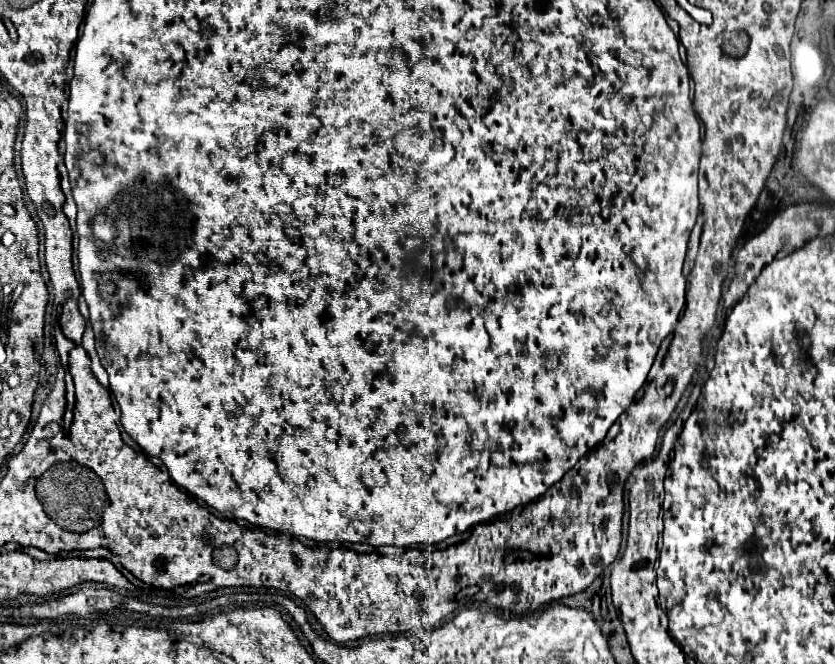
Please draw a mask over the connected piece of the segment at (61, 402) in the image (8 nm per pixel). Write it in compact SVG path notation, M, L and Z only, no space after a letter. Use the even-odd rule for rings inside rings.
M63 369L59 371L59 375L57 375L57 381L55 381L55 387L53 387L53 391L49 393L49 397L47 397L47 401L43 403L43 407L41 407L41 413L39 413L39 421L41 419L47 419L47 423L51 423L51 421L57 421L57 423L61 423L63 421L63 417L65 417L65 407L67 407L67 399L65 399L65 379L63 379Z

